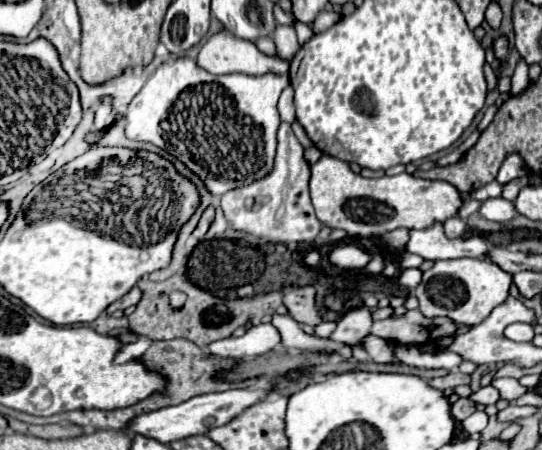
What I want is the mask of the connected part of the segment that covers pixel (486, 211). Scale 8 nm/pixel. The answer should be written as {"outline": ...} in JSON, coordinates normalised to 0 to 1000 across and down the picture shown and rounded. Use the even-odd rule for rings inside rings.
{"outline":[[[919,438],[919,442],[897,442],[886,460],[886,478],[900,491],[934,496],[952,478],[952,464],[948,464],[945,447],[934,447],[934,442]]]}

